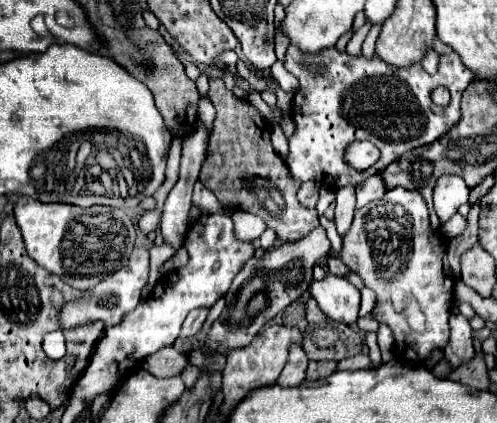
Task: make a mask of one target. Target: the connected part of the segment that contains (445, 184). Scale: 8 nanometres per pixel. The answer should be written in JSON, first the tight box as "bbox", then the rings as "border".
{"bbox":[433,176,469,224],"border":[[[443,176],[437,180],[433,190],[435,210],[445,224],[461,204],[469,202],[469,188],[461,176]]]}

